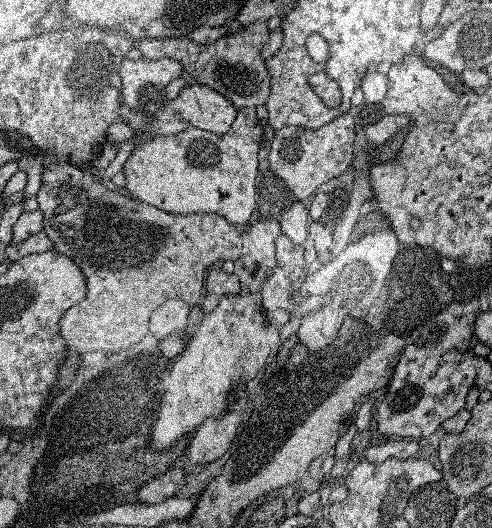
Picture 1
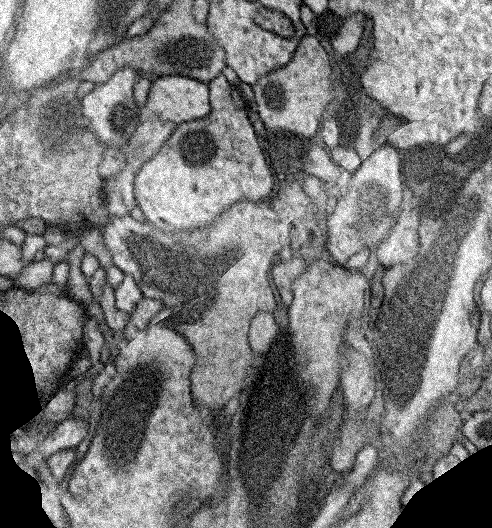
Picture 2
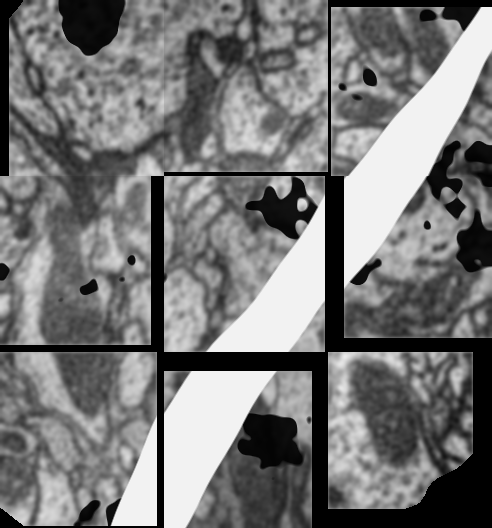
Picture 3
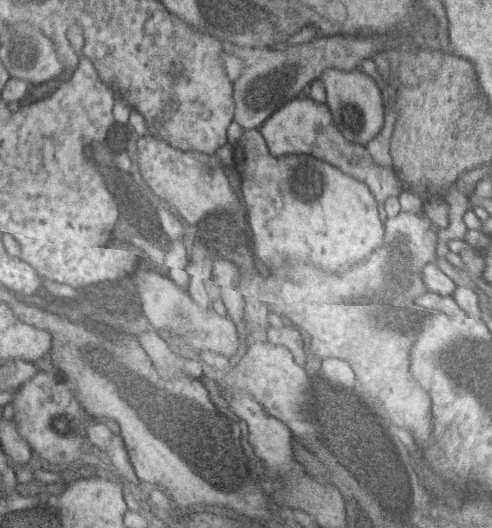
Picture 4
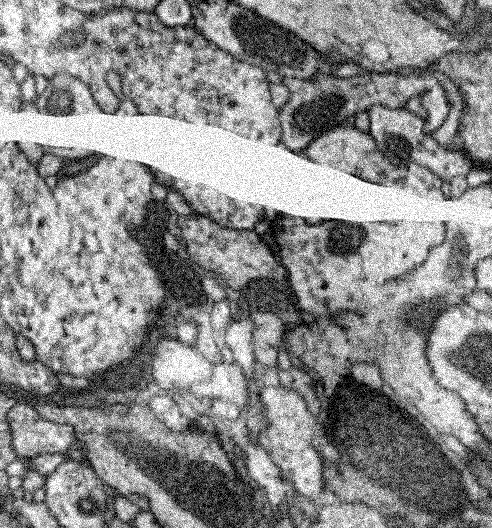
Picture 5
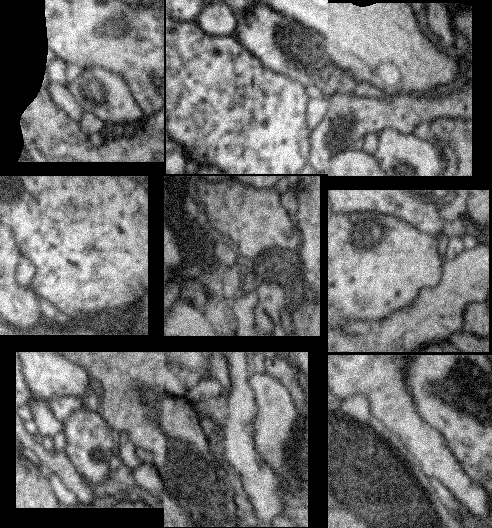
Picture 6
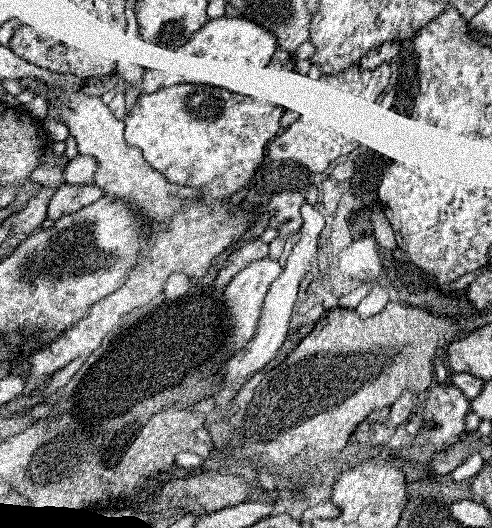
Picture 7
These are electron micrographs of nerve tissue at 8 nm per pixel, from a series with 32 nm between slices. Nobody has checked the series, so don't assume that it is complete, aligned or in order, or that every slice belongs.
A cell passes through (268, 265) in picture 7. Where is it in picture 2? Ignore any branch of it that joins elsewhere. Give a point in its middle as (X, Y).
(327, 296)

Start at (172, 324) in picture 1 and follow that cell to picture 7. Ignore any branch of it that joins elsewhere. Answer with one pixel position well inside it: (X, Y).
(176, 284)

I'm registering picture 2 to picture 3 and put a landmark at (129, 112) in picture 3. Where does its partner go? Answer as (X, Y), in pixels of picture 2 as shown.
(428, 90)

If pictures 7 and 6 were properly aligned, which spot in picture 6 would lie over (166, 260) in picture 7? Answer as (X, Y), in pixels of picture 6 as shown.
(372, 381)

